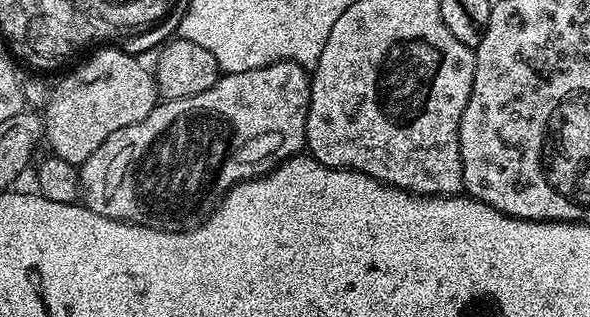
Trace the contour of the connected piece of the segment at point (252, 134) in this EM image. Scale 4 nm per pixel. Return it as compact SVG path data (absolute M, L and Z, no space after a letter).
M279 61L264 65L260 69L248 69L244 73L223 74L216 81L216 85L212 85L212 89L204 89L204 93L196 93L192 97L180 97L159 102L158 106L152 109L152 113L148 113L148 117L144 117L144 121L136 121L136 125L128 125L108 136L104 145L100 145L100 149L96 149L96 153L92 153L92 157L88 157L80 165L78 182L81 198L84 200L85 206L89 207L91 211L100 213L100 217L119 219L125 223L139 223L145 227L152 227L155 231L189 231L202 222L204 218L202 207L209 208L211 205L217 204L218 200L234 184L273 171L278 164L286 159L291 159L305 148L309 104L310 75L307 68L301 67L299 63Z

